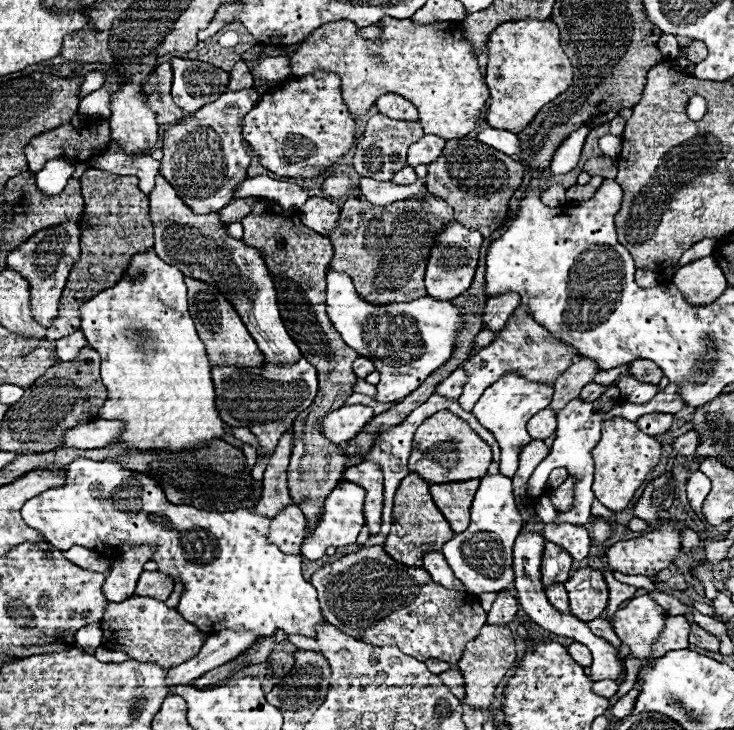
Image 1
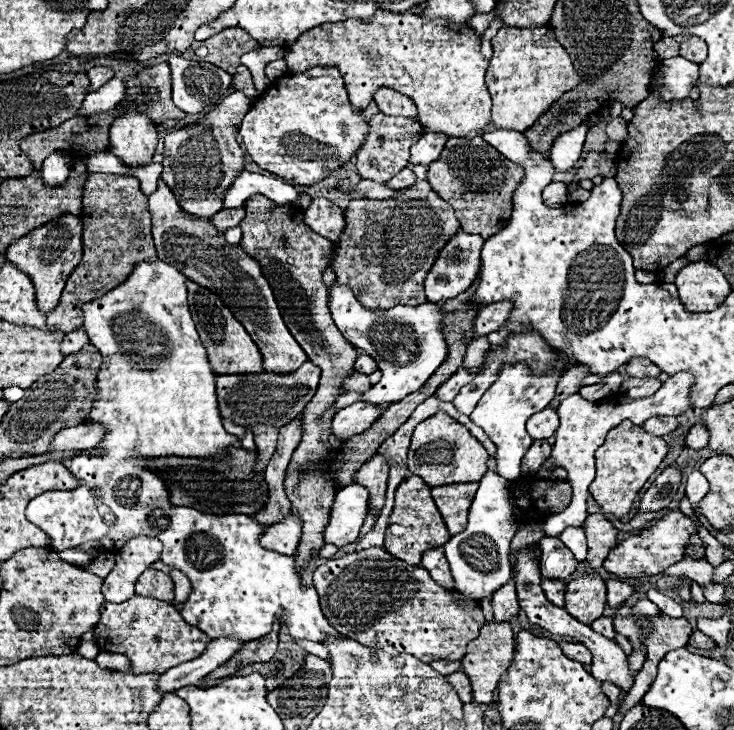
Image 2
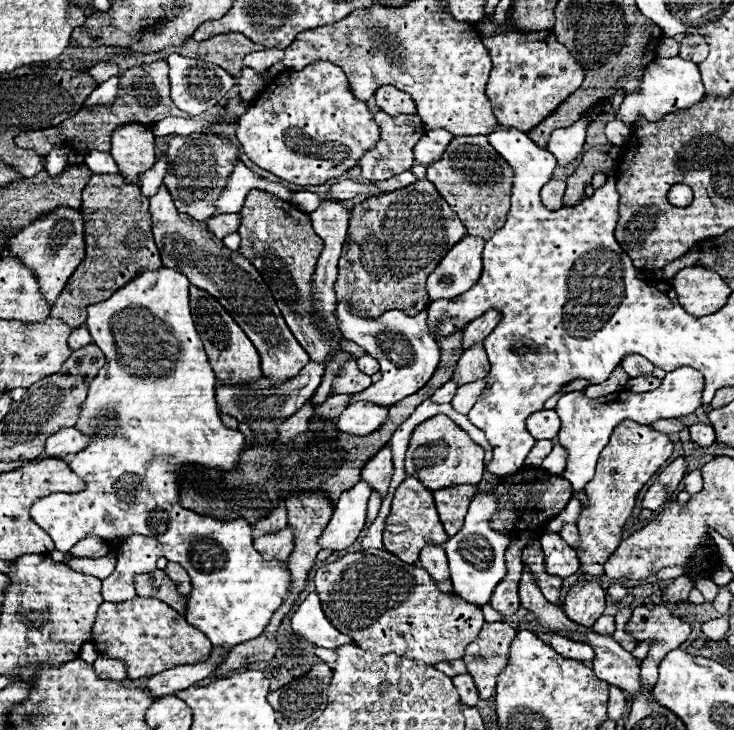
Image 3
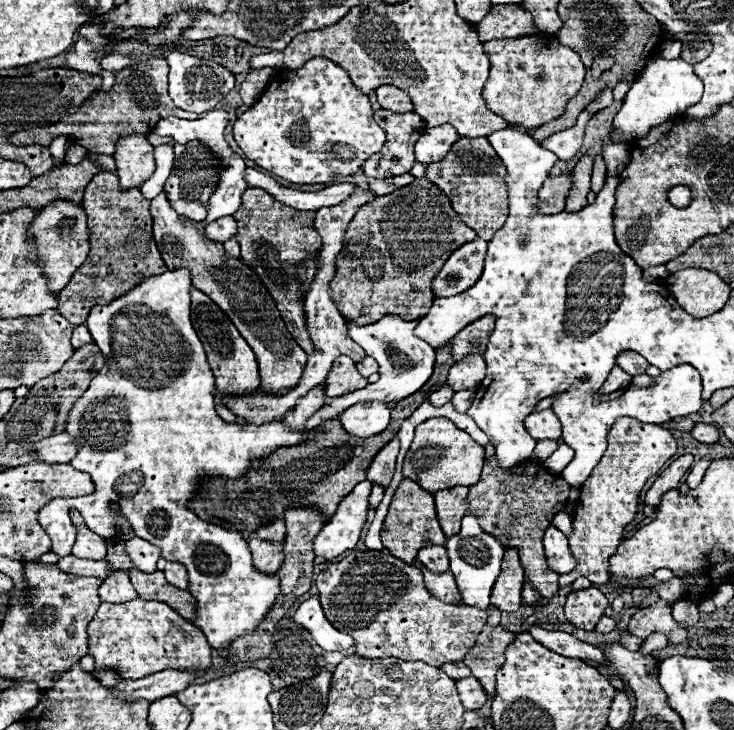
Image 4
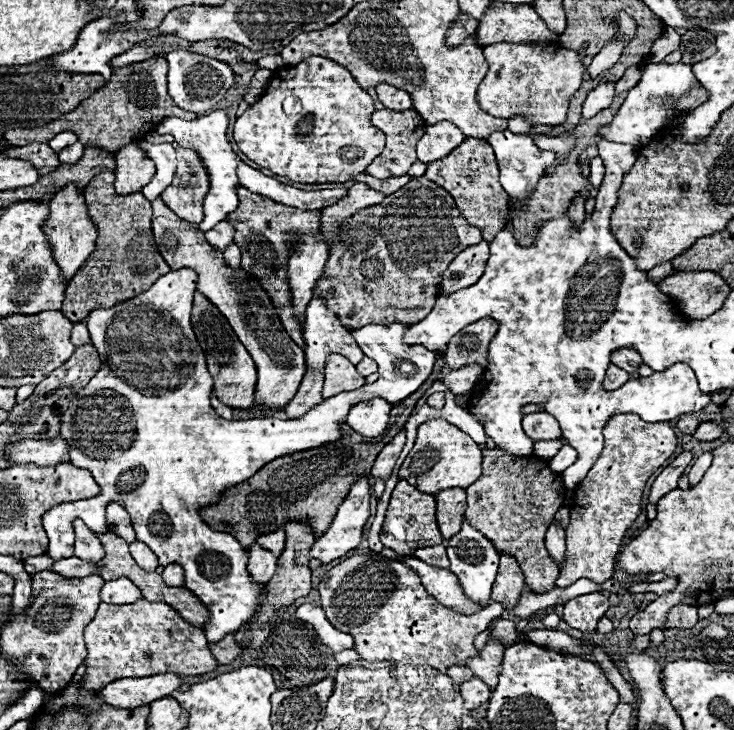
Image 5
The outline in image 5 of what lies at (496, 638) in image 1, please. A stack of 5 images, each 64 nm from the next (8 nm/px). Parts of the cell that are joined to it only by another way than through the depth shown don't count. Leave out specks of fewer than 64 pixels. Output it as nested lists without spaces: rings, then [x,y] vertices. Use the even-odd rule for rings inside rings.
[[[494,640],[494,642],[488,642],[478,652],[478,656],[470,658],[466,666],[472,668],[472,672],[478,678],[482,678],[490,688],[494,688],[502,670],[502,654],[504,654],[504,646],[498,640]]]

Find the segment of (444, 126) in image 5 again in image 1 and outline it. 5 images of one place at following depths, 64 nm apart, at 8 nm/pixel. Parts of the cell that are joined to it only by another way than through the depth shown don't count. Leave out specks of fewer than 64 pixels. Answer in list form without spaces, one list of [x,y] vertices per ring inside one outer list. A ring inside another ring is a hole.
[[[424,134],[418,142],[414,142],[408,150],[408,164],[410,166],[418,166],[418,164],[430,164],[434,162],[442,148],[444,148],[446,140],[434,134]]]

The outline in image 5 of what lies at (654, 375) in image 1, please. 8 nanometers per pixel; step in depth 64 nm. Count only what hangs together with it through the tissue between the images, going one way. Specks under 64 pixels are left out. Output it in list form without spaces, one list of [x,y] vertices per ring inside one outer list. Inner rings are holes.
[[[620,348],[620,350],[616,350],[610,356],[610,362],[616,364],[616,366],[620,366],[622,370],[626,370],[630,374],[636,374],[638,366],[642,364],[642,358],[640,358],[640,354],[634,348]]]

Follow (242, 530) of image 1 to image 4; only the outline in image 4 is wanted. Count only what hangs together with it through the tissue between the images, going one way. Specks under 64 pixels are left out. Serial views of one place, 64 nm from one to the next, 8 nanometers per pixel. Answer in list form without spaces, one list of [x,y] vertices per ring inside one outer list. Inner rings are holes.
[[[188,268],[168,270],[160,276],[148,278],[114,302],[106,306],[94,306],[90,310],[86,326],[90,328],[94,344],[102,350],[106,364],[92,378],[88,390],[74,402],[68,414],[66,430],[70,436],[76,438],[76,442],[80,442],[80,450],[70,464],[92,476],[96,492],[90,496],[56,498],[54,502],[48,502],[38,512],[38,522],[52,540],[52,552],[62,558],[70,554],[76,540],[76,526],[72,524],[74,510],[80,512],[92,532],[100,534],[102,538],[112,538],[116,536],[116,516],[112,514],[110,504],[118,504],[122,516],[126,516],[132,524],[136,536],[158,546],[166,562],[180,562],[186,566],[188,590],[198,600],[194,624],[204,632],[210,646],[218,649],[224,648],[238,636],[256,630],[256,626],[264,620],[266,612],[274,604],[280,584],[276,584],[274,574],[266,576],[252,568],[252,554],[248,550],[248,542],[242,538],[240,532],[208,524],[200,520],[192,510],[188,510],[186,504],[196,496],[196,486],[200,484],[202,474],[214,474],[225,480],[242,478],[244,474],[248,474],[252,460],[266,458],[278,448],[298,446],[306,440],[312,440],[316,428],[332,418],[340,418],[340,414],[344,414],[348,406],[354,406],[356,402],[382,400],[388,404],[396,404],[408,398],[410,394],[420,390],[420,386],[424,386],[424,382],[428,382],[428,378],[432,376],[436,352],[428,346],[428,342],[412,334],[418,320],[404,322],[400,320],[400,316],[384,316],[380,322],[366,326],[348,324],[350,338],[364,348],[366,356],[376,358],[376,362],[380,364],[378,382],[368,384],[356,392],[336,396],[330,404],[324,404],[320,410],[316,410],[306,420],[302,430],[292,430],[280,420],[262,426],[254,426],[250,422],[246,422],[246,426],[240,426],[238,422],[224,422],[214,410],[214,376],[206,362],[202,342],[198,340],[190,320],[190,288],[192,274]],[[318,596],[303,602],[296,611],[294,622],[304,626],[314,640],[326,650],[326,652],[338,652],[348,650],[348,646],[354,646],[354,638],[348,634],[342,634],[336,630],[324,616]]]

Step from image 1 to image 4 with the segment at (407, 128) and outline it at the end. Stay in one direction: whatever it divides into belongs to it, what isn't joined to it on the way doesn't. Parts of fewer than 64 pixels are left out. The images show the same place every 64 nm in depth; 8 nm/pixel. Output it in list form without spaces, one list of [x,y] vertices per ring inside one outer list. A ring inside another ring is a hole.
[[[378,110],[374,112],[374,120],[376,124],[386,132],[386,142],[382,146],[382,150],[374,156],[370,156],[362,170],[368,178],[392,178],[392,176],[400,176],[410,172],[410,168],[416,164],[416,156],[414,156],[414,144],[418,142],[418,138],[424,134],[426,126],[422,122],[422,118],[416,112],[406,112],[406,114],[396,114],[390,110]]]

